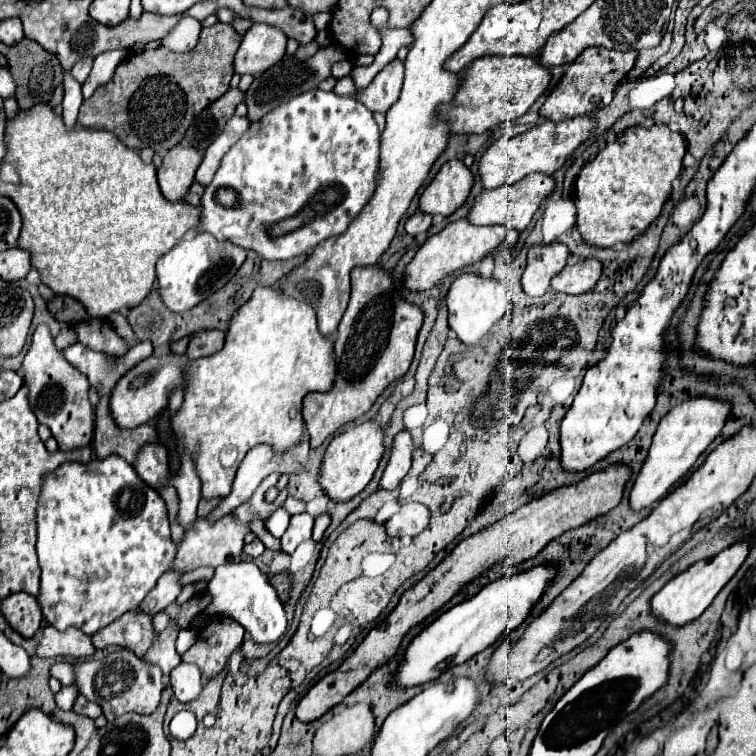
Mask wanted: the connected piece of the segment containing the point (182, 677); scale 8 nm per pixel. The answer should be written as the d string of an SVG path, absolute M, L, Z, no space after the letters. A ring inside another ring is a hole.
M180 663L170 673L170 685L174 689L174 697L180 703L194 701L202 691L200 669L194 663Z

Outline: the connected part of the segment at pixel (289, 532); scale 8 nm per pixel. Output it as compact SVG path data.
M300 513L300 515L290 517L290 525L280 539L282 551L284 553L294 553L294 549L302 541L308 541L312 537L312 525L314 525L314 517L308 515L308 513Z

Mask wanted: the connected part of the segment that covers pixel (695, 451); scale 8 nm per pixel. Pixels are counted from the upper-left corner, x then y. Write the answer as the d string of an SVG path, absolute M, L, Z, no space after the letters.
M688 399L682 405L670 409L662 417L662 421L652 437L648 455L630 489L630 495L628 495L630 509L642 511L642 509L654 505L658 499L662 499L670 491L670 487L674 483L678 483L690 471L690 467L696 463L698 455L722 431L728 415L730 415L730 405L726 401L716 401L716 399Z

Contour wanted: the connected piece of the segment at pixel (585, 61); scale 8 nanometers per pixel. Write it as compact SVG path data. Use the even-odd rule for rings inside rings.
M588 47L568 65L562 79L548 93L544 105L540 107L540 115L548 121L558 123L558 121L564 121L576 115L594 113L600 107L606 107L612 101L618 81L626 77L626 73L634 67L634 61L636 61L636 51L618 53L606 47Z

